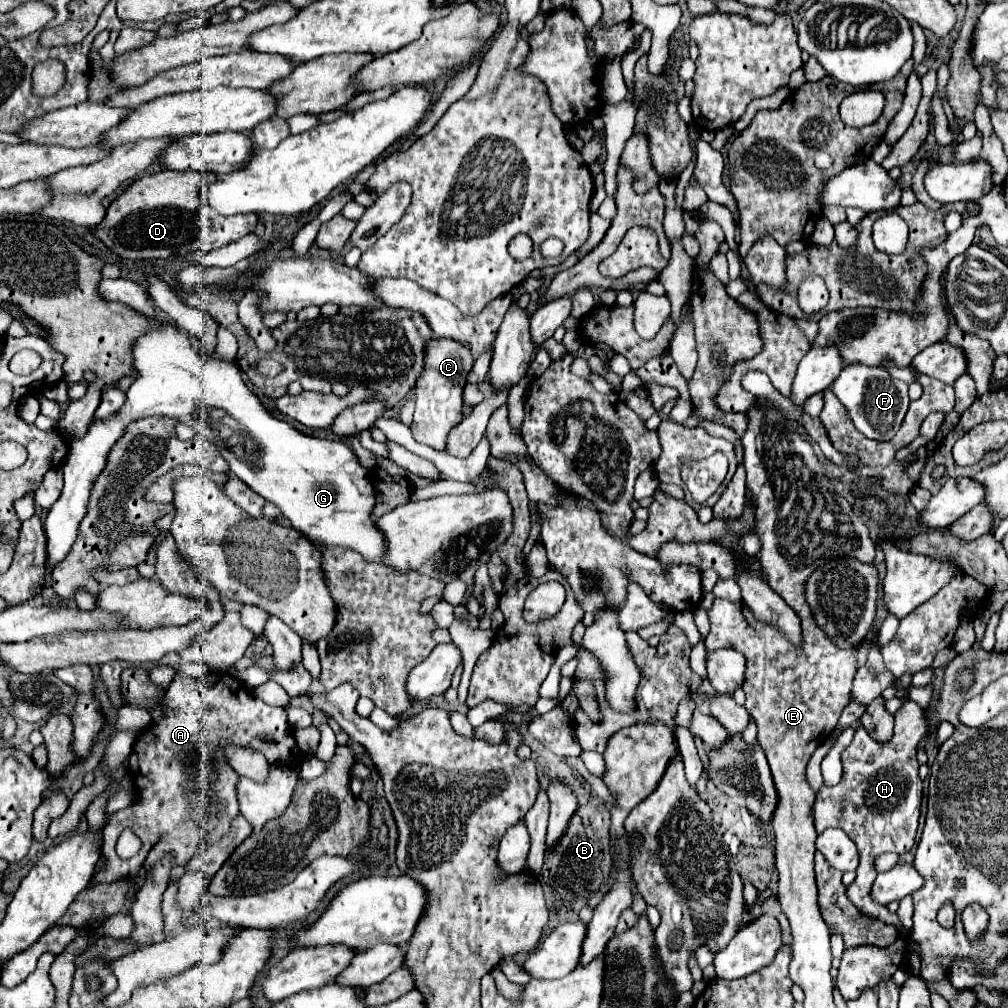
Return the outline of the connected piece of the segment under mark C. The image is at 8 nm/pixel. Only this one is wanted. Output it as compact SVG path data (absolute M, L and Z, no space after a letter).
M428 339L428 347L424 353L424 371L420 373L420 379L416 379L416 411L414 419L410 423L412 437L418 443L424 443L436 451L446 449L448 431L456 427L456 423L462 421L462 391L466 381L470 379L470 371L474 365L474 357L464 347L464 343L456 343L454 339Z

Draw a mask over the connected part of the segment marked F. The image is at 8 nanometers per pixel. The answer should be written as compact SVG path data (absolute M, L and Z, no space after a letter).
M850 365L844 367L838 375L836 383L830 387L834 395L840 399L840 403L846 407L852 423L856 429L874 441L888 441L892 439L900 423L908 411L908 383L890 377L890 373L884 367L866 367L866 365Z

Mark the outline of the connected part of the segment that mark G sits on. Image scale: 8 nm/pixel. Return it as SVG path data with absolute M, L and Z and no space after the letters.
M168 323L162 331L150 331L144 337L136 341L134 347L134 367L140 377L130 385L126 393L126 403L116 411L114 415L106 419L98 419L80 441L72 441L70 453L64 461L64 491L60 499L50 507L50 513L46 517L44 529L48 535L48 567L54 569L64 557L68 555L72 543L78 535L78 525L82 517L86 515L88 507L88 495L92 489L92 483L96 481L96 475L104 469L106 457L112 449L112 445L120 439L126 425L134 419L142 419L146 415L164 415L172 417L176 421L182 421L186 425L192 425L200 437L212 439L226 463L230 465L230 471L242 479L252 491L262 495L266 501L280 507L280 511L290 519L292 527L304 533L308 539L324 543L324 545L342 545L352 551L358 551L368 561L382 561L384 557L384 535L376 529L372 521L372 507L374 507L374 489L368 479L368 471L360 465L358 457L352 453L352 449L340 441L334 439L320 439L320 437L308 437L300 431L296 431L286 421L274 419L260 399L244 385L242 373L236 365L226 363L222 359L206 359L200 349L194 349L194 343L190 337L184 335L184 331L176 329Z

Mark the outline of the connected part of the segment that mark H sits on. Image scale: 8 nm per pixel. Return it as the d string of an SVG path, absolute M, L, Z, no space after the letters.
M907 701L896 713L908 714L894 716L893 736L887 743L876 743L864 729L856 731L852 743L842 753L842 781L836 787L822 787L816 795L814 825L818 833L828 827L840 827L856 843L860 865L856 869L854 883L848 887L848 897L862 913L896 925L902 935L904 929L898 923L898 915L890 913L888 907L878 905L870 897L870 889L877 877L874 859L886 851L904 855L916 841L922 801L916 745L928 735L928 721L922 715L922 707L918 707L913 701Z

